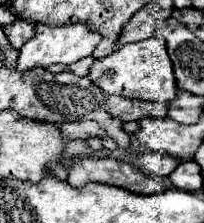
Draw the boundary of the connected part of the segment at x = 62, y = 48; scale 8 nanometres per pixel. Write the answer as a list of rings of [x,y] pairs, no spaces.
[[[36,23],[36,33],[34,37],[20,49],[20,57],[18,57],[18,69],[26,71],[26,69],[34,69],[34,67],[48,67],[54,63],[62,63],[62,65],[70,65],[82,57],[88,57],[94,53],[96,45],[100,43],[100,33],[92,31],[88,25],[84,23],[68,23],[68,25],[44,25],[44,23]]]

